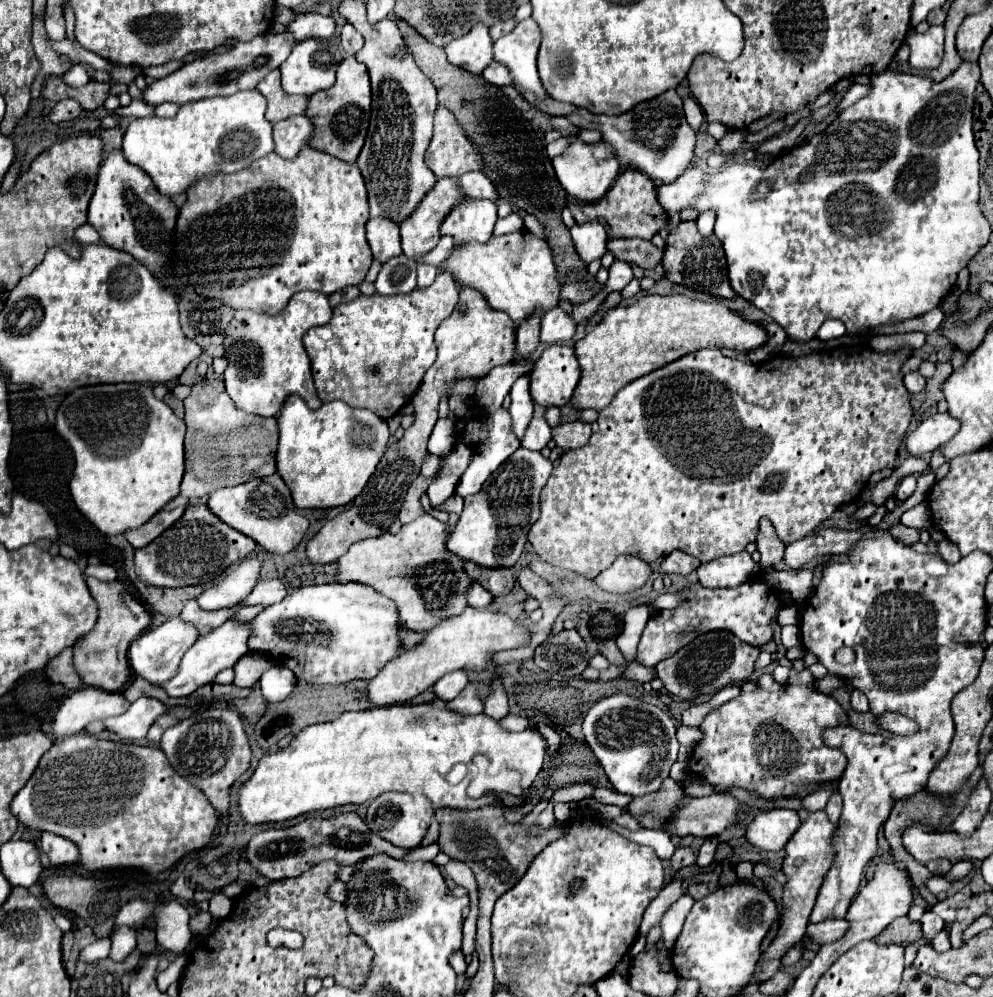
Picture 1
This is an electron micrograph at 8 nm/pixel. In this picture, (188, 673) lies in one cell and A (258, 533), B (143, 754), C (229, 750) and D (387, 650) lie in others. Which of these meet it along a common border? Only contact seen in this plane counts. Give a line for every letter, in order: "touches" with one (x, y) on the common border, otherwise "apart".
A: apart
B: apart
C: apart
D: touches (251, 636)

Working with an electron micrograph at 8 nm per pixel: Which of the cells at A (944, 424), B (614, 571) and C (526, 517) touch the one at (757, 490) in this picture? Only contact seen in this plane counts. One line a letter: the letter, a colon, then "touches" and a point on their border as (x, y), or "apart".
A: touches (904, 438)
B: touches (618, 557)
C: touches (539, 507)

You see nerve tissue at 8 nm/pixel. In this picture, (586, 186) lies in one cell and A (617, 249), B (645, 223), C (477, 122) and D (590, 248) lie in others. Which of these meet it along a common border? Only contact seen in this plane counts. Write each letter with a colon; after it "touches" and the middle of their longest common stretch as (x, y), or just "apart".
A: apart
B: touches (601, 196)
C: touches (558, 179)
D: apart

